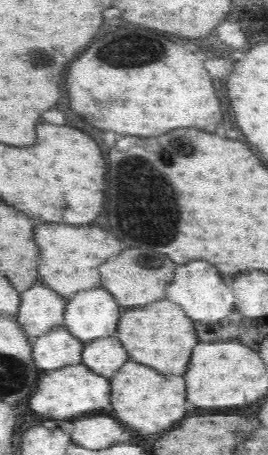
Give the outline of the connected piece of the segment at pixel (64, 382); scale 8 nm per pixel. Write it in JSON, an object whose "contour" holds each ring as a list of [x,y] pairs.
{"contour":[[[83,363],[65,366],[65,369],[57,369],[57,371],[43,371],[39,379],[39,389],[35,389],[31,397],[31,409],[35,409],[39,415],[49,413],[61,419],[79,417],[93,411],[99,413],[103,407],[111,404],[109,387],[109,380],[106,377],[91,371]]]}

